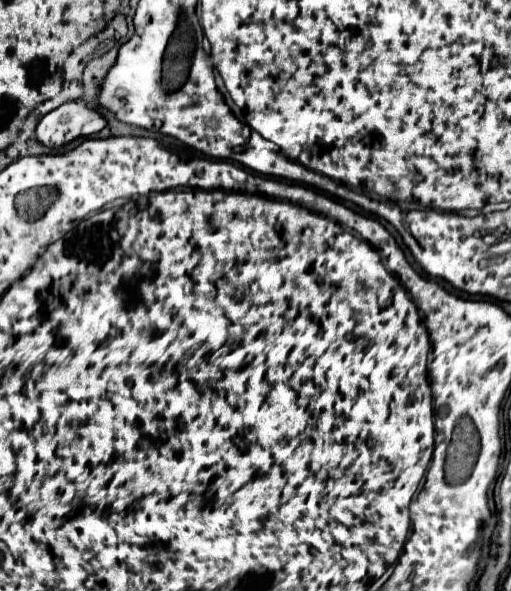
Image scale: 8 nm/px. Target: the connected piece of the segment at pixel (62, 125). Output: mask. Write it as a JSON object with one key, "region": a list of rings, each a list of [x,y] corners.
{"region":[[[83,99],[63,103],[49,111],[37,125],[37,141],[47,147],[61,147],[77,137],[89,137],[107,127],[107,119]]]}

